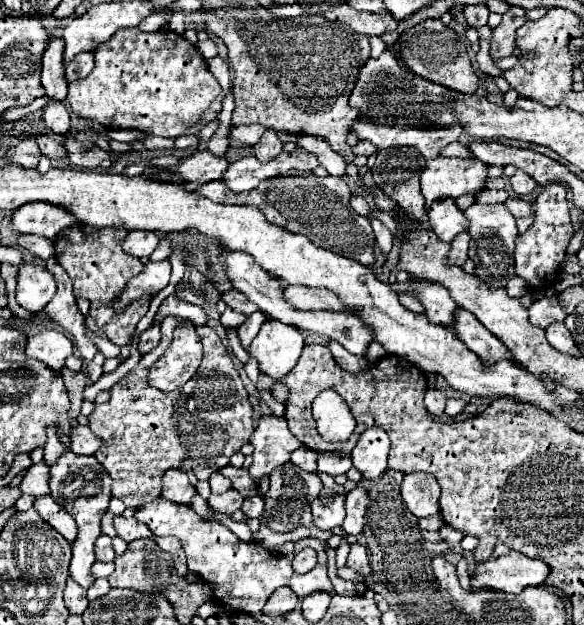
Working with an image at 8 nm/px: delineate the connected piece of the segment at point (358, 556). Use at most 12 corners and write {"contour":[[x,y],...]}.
{"contour":[[352,545],[348,563],[362,577],[370,577],[370,561],[364,545]]}

